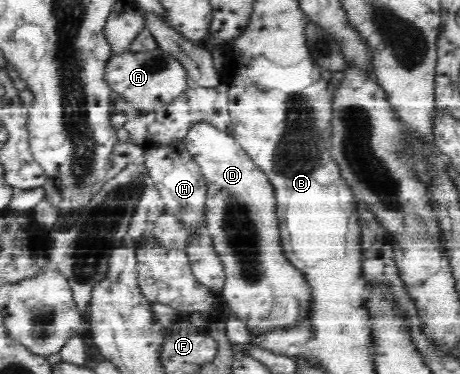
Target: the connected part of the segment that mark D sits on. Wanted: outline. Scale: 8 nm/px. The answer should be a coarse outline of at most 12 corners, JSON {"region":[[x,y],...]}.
{"region":[[232,135],[183,140],[208,185],[222,295],[252,336],[314,314],[276,190]]}

